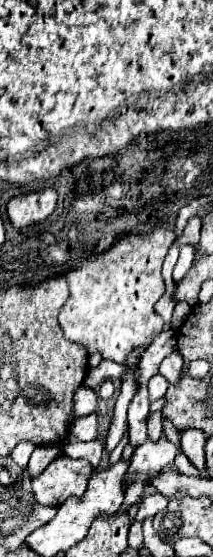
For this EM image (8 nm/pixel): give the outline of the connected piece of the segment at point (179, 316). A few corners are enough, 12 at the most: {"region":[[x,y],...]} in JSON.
{"region":[[187,302],[178,303],[170,321],[178,330],[192,308]]}

